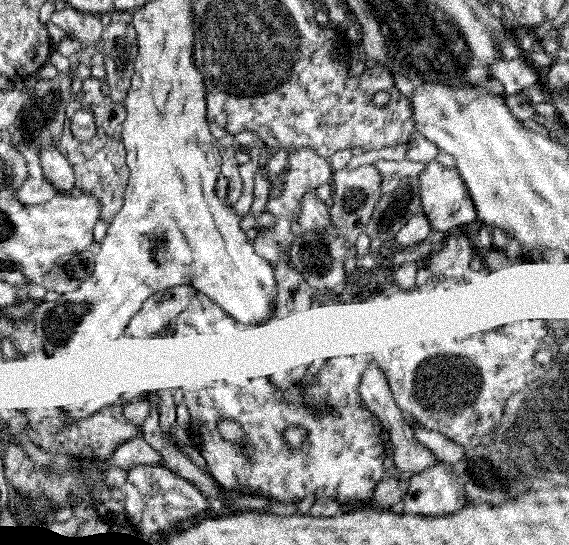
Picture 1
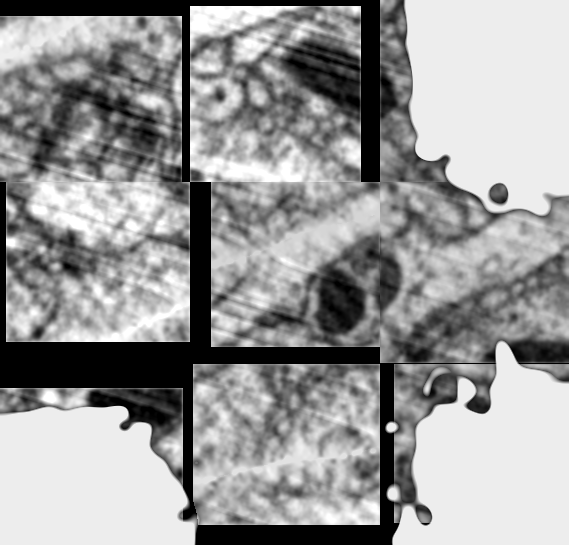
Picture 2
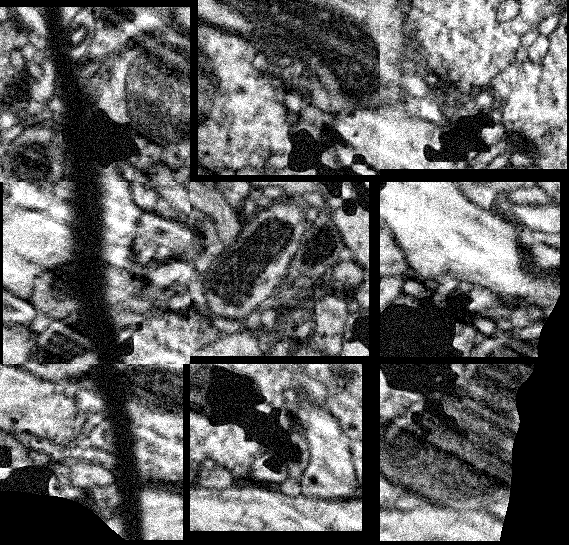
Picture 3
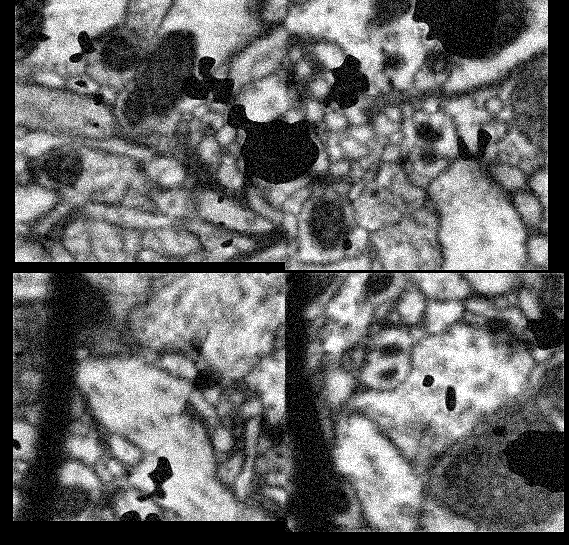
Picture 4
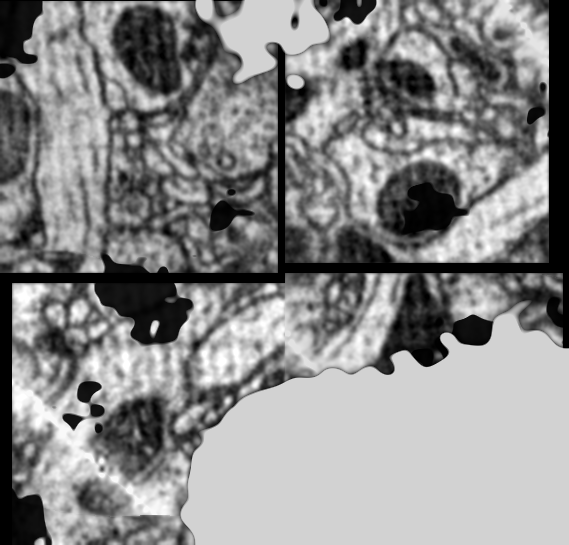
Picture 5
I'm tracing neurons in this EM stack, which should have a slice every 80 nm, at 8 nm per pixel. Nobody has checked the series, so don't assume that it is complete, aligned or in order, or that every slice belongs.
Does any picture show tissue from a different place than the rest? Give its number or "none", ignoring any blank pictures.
2

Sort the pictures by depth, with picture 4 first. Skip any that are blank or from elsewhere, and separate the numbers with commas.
4, 3, 1, 5

